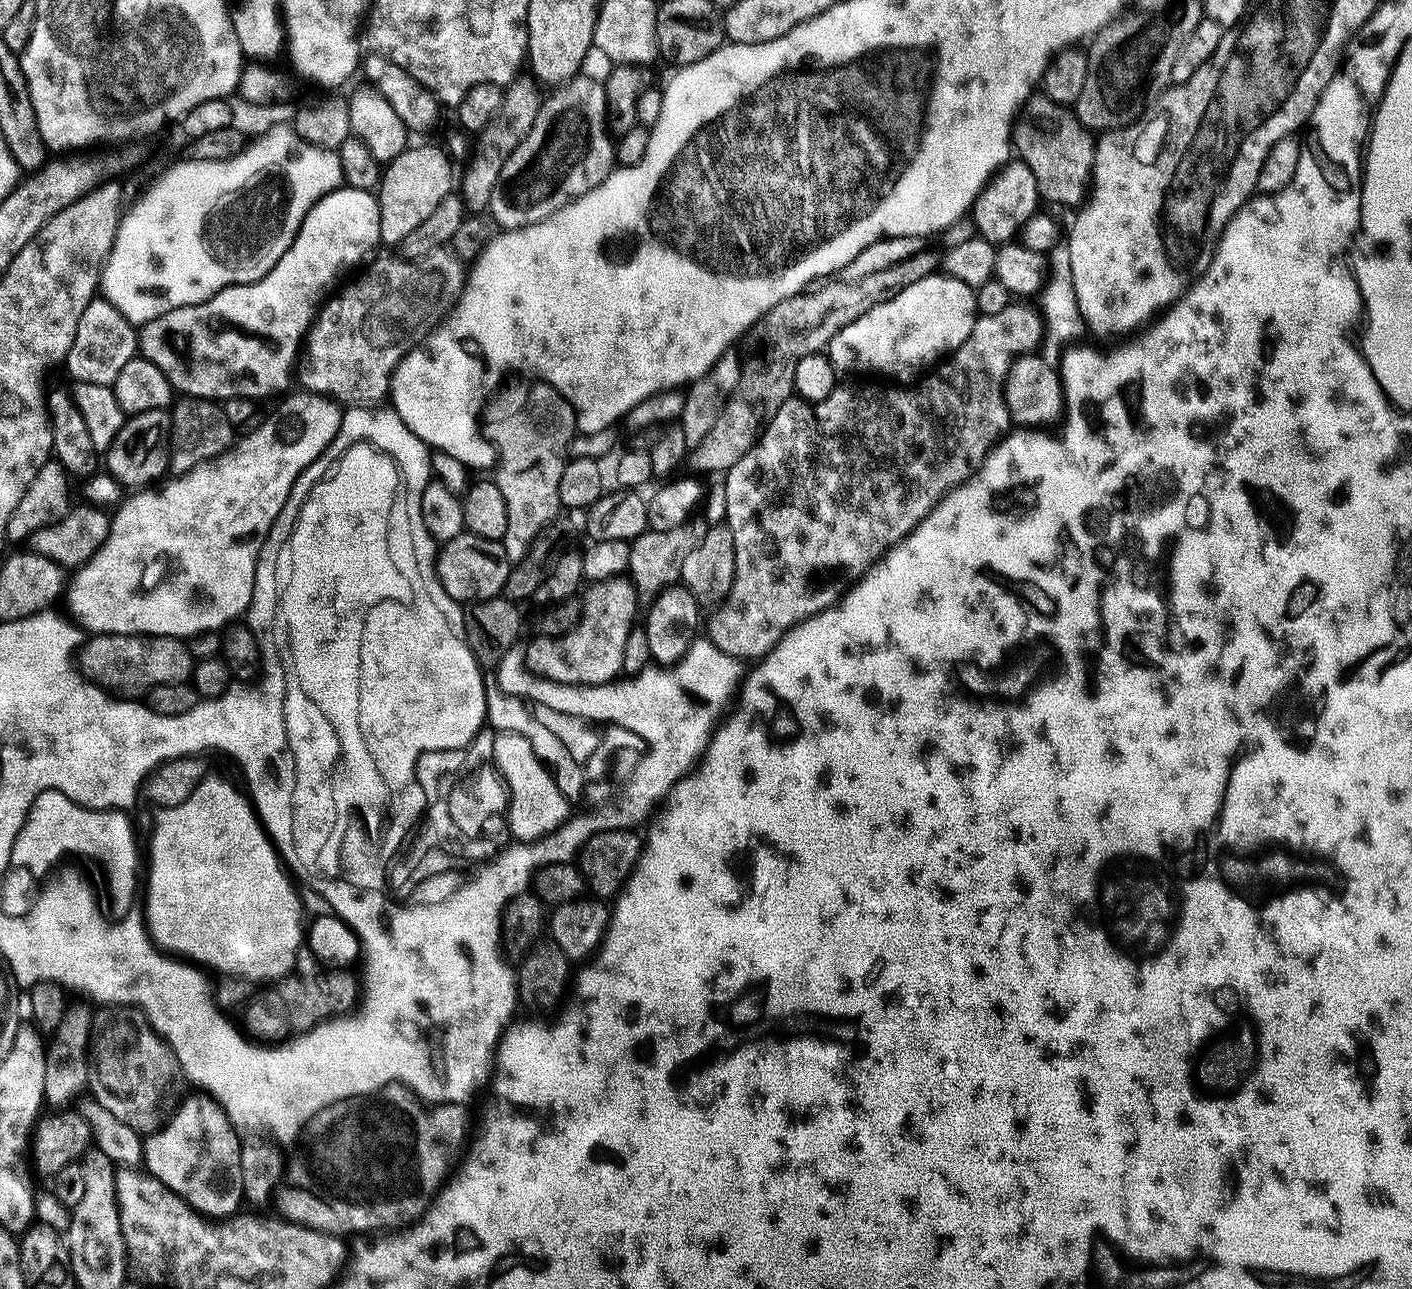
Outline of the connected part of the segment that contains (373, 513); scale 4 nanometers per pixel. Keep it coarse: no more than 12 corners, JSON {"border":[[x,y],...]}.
{"border":[[340,455],[278,552],[290,672],[359,737],[360,631],[410,600],[396,463]]}

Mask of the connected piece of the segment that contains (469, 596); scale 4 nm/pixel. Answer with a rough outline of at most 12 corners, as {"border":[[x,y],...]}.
{"border":[[465,530],[439,545],[437,576],[452,599],[501,595],[503,543]]}

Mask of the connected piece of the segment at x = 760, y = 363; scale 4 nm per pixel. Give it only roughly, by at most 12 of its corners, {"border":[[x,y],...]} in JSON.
{"border":[[920,252],[778,302],[751,329],[738,386],[695,471],[727,473],[793,399],[798,362],[937,275]]}

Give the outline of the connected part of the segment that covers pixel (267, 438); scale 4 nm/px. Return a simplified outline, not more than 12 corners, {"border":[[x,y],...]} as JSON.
{"border":[[293,391],[214,462],[133,491],[66,601],[191,638],[256,559],[341,405]]}

